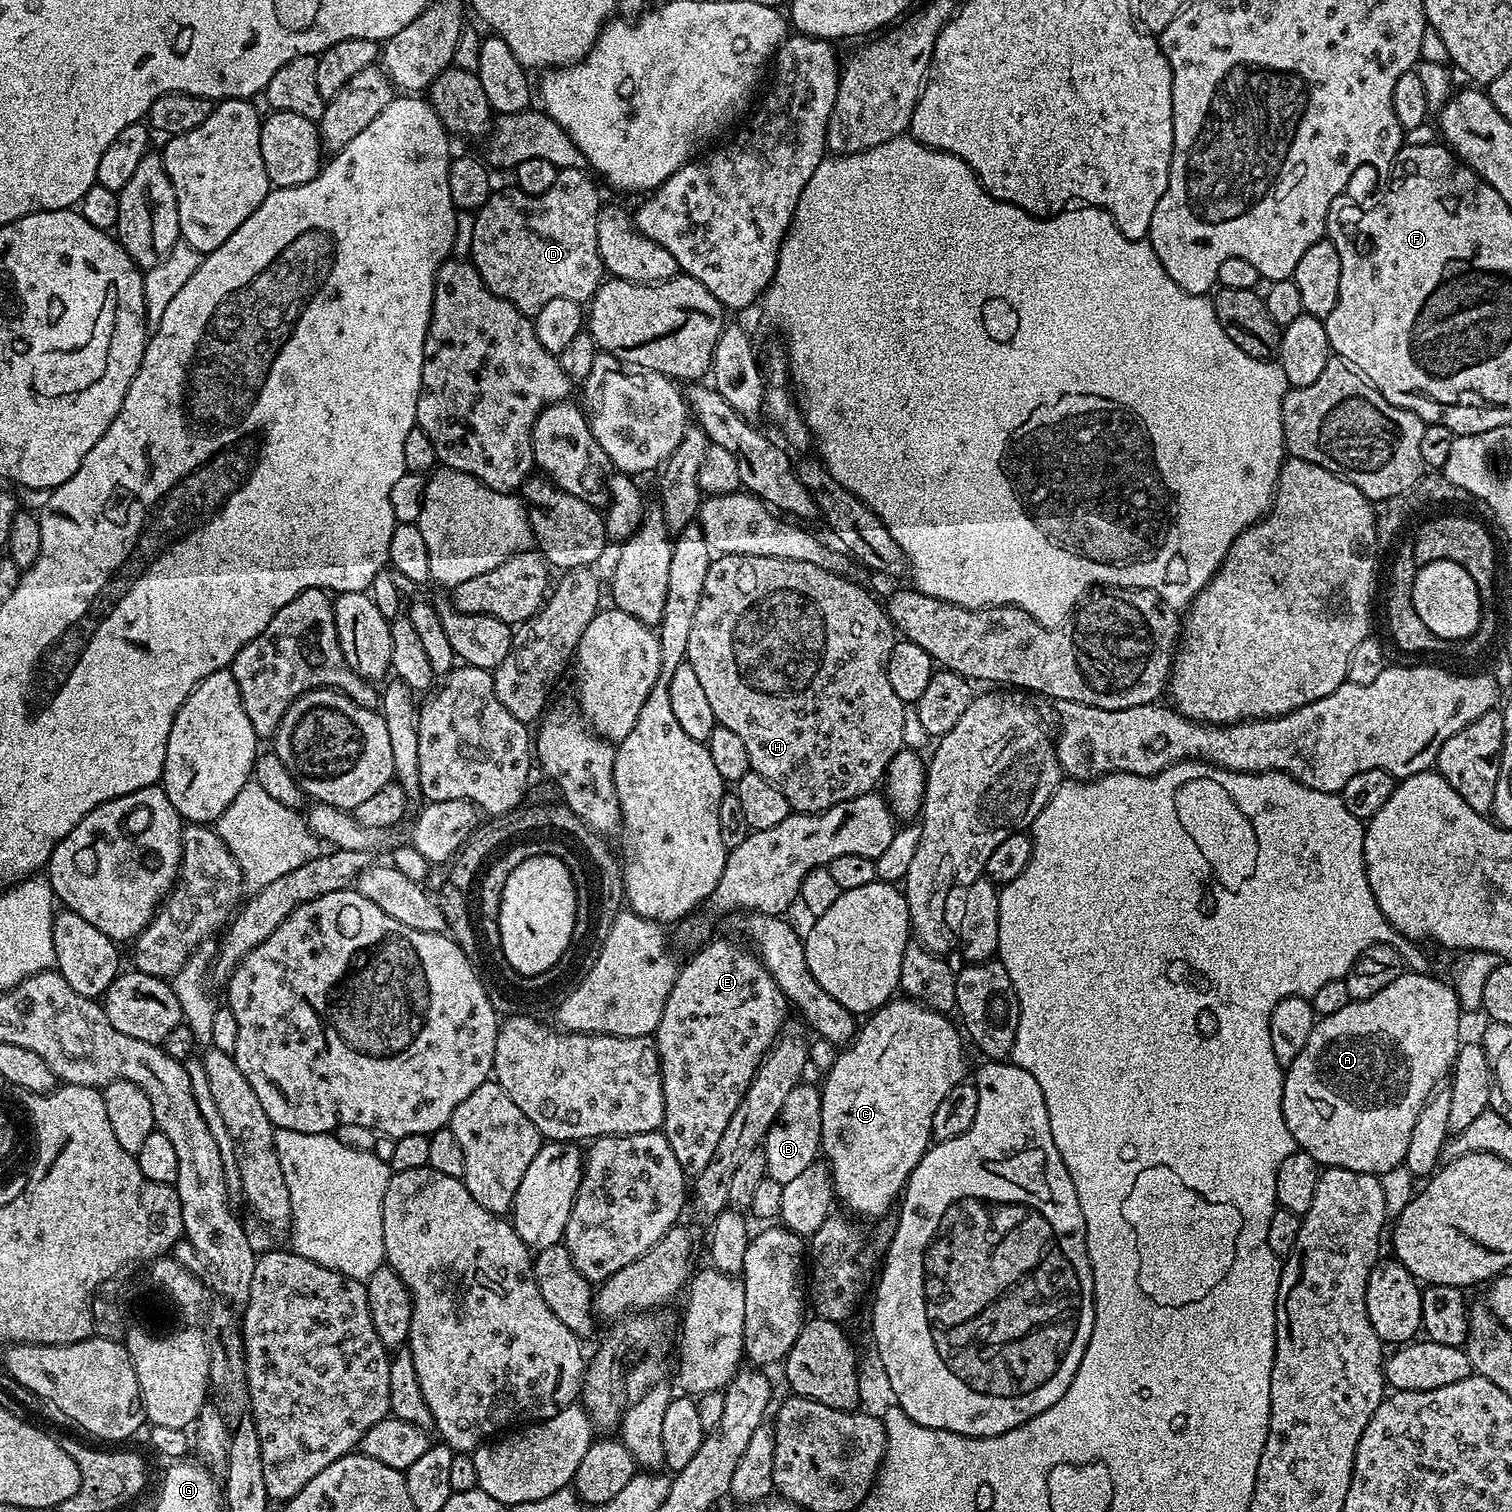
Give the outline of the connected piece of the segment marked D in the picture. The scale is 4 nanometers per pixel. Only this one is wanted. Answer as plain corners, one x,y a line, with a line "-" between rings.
561,168
554,178
554,186
546,194
531,196
509,186
505,192
493,191
491,198
475,209
470,263
493,294
510,302
524,316
535,318
538,310
553,298
591,301
605,279
606,269
598,250
598,214
602,201
591,178
584,168

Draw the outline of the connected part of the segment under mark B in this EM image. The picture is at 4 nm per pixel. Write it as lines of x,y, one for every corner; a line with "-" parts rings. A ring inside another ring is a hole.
801,1082
790,1090
774,1126
764,1136
762,1150
766,1154
766,1166
770,1178
774,1182
785,1184
795,1176
802,1174
806,1166
817,1163
821,1155
820,1131
822,1130
822,1114
820,1113
820,1088
817,1085

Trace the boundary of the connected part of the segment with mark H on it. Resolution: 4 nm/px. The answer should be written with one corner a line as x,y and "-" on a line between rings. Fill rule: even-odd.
717,555
710,570
706,570
706,587
702,589
702,602
698,602
698,610
694,613
686,662
694,666
694,674
698,674
700,685
714,709
717,725
742,738
746,754
750,754
752,771
786,794
786,802
790,802
793,813
807,814
824,812
830,806
838,806
838,802
873,791
876,783
885,779
892,759
904,748
902,718
906,705
898,694
894,694
888,673
890,650
894,650
897,639
898,633
890,622
885,605
881,601
879,604
866,589
859,588
848,576
822,570
822,566
810,566
810,562
794,562
786,558

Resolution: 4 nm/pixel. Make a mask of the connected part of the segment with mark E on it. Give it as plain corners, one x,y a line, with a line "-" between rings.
713,939
713,944
705,943
697,956
692,956
688,960
688,965
681,967
676,973
676,981
666,998
666,1006
662,1010
662,1022
658,1022
654,1033
656,1042
656,1053
660,1055
660,1073
662,1074
662,1094
664,1095
664,1126
663,1133
666,1142
670,1142
670,1150
674,1150
674,1158
678,1158
678,1166
689,1177
695,1178
697,1174
706,1170
710,1163
710,1158
714,1158
714,1149
718,1146
718,1141
722,1138
722,1133
726,1130
726,1125
730,1123
730,1117
734,1115
734,1110
738,1110
738,1102
746,1094
758,1066
763,1062
764,1055
772,1049
773,1044
780,1039
785,1031
784,1019
790,1013
790,1005
784,991
774,982
774,978
766,970
766,966
761,962
755,951
739,948
736,944
731,944
728,940

